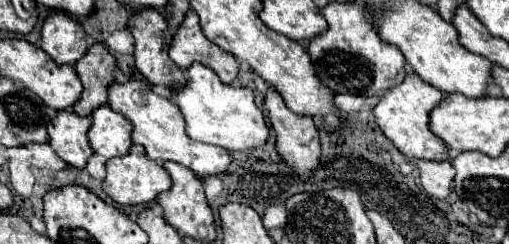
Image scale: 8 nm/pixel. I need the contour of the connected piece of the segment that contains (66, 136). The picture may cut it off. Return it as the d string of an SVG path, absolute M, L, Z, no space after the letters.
M58 110L48 122L48 144L66 164L84 168L86 160L92 156L92 148L86 138L90 126L90 116L78 116L72 110Z

